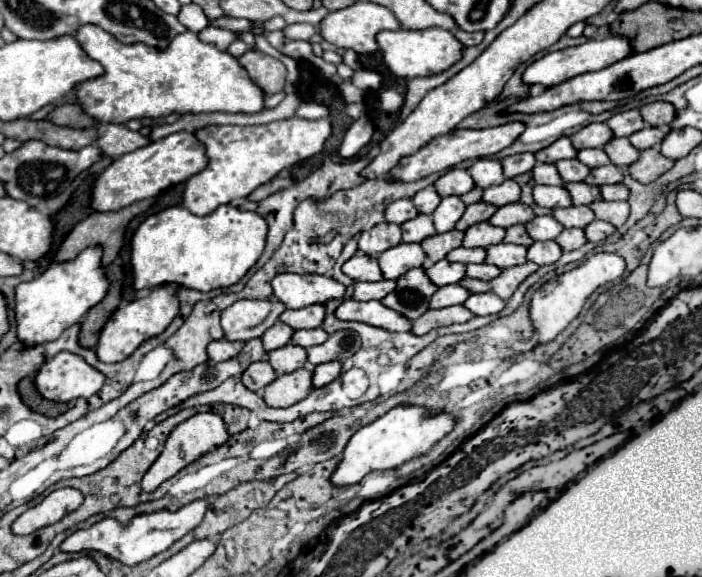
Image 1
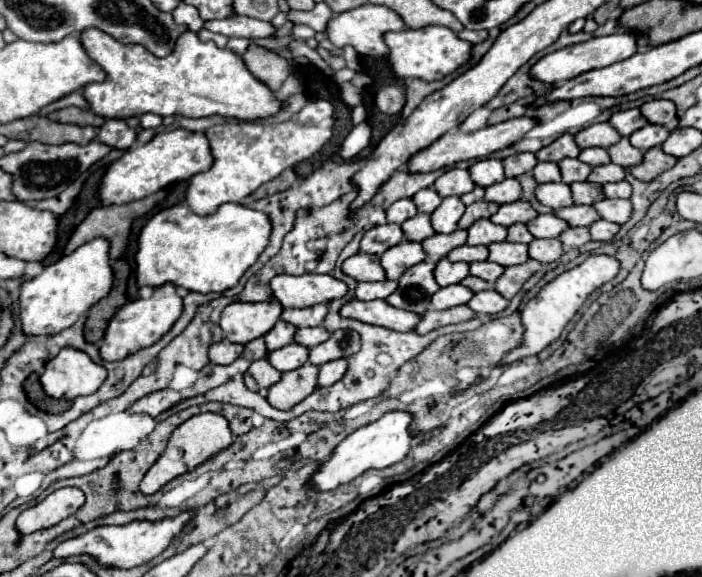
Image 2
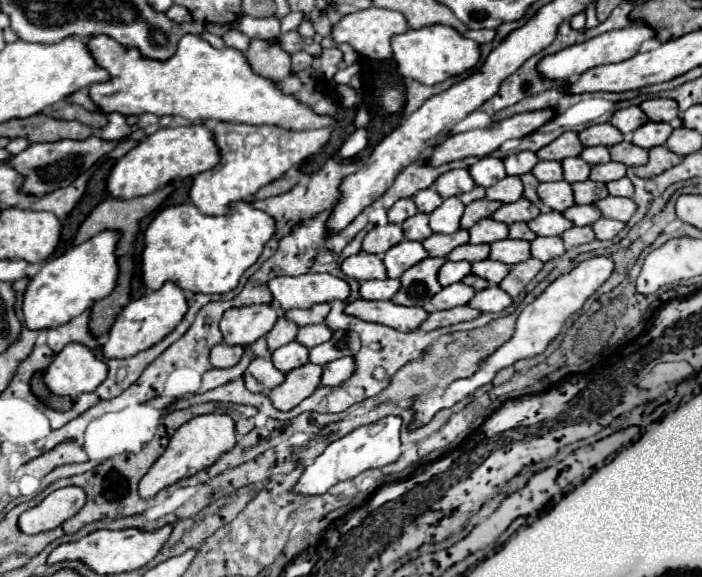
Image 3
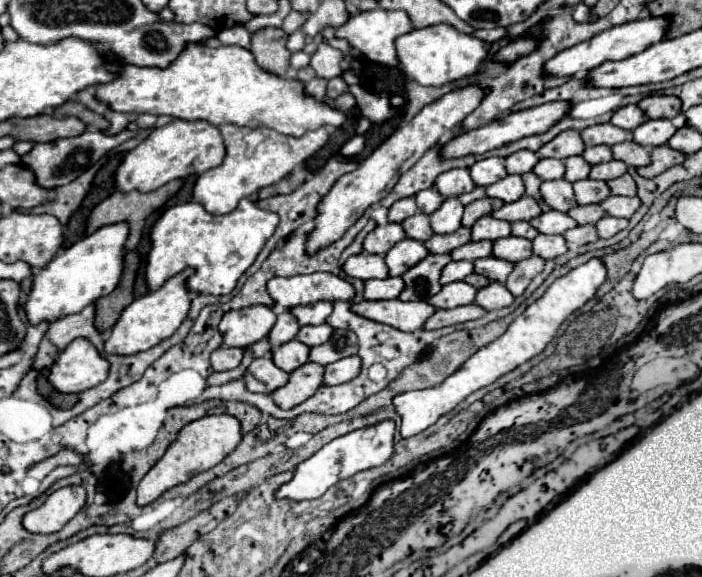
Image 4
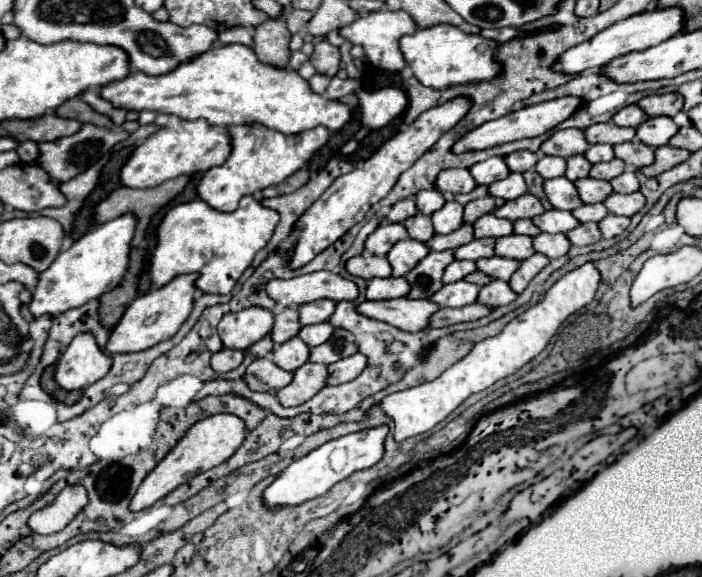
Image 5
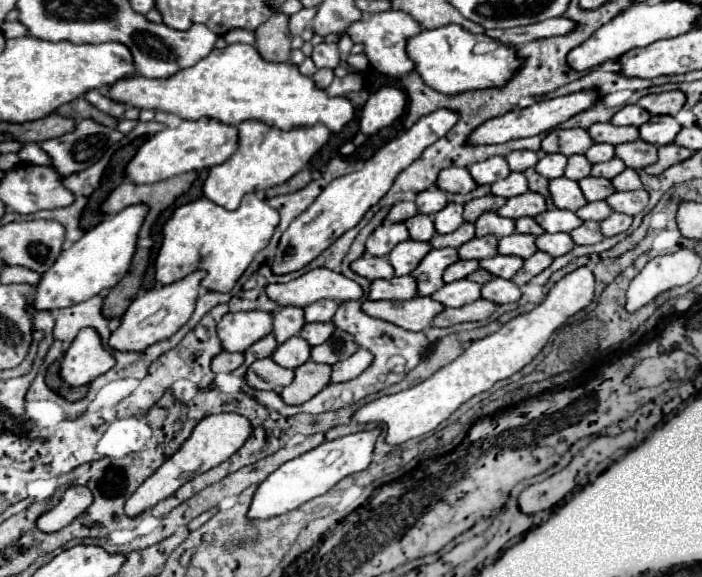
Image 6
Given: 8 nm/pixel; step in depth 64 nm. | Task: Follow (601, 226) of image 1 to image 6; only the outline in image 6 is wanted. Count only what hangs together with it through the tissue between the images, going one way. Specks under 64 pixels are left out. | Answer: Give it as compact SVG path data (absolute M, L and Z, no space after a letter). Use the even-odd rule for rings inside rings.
M612 212L606 220L600 222L602 226L602 234L608 238L608 236L616 236L620 232L626 232L632 224L632 216L626 216L626 214L618 214L618 212Z

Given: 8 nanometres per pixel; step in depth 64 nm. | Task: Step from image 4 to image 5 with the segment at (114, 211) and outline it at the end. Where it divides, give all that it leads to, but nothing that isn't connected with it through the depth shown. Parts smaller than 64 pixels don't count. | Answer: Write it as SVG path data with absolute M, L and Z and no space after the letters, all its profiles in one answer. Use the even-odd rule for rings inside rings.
M178 176L178 178L172 178L164 184L160 184L160 186L146 188L146 190L120 186L106 200L102 200L96 206L94 220L96 220L96 224L104 224L104 222L114 220L116 216L122 216L122 214L128 214L128 212L134 214L134 218L138 222L136 222L132 246L138 246L144 238L150 218L160 208L164 208L172 198L176 198L184 190L186 184L188 184L188 176Z

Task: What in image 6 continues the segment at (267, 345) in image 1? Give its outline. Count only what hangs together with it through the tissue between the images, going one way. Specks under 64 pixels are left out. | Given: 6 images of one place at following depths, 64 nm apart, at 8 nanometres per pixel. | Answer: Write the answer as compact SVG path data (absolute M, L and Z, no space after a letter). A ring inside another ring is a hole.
M296 306L278 308L272 316L274 316L274 330L272 330L272 334L276 336L278 344L286 342L292 336L298 336L302 326L306 324L304 322L304 310L296 308Z

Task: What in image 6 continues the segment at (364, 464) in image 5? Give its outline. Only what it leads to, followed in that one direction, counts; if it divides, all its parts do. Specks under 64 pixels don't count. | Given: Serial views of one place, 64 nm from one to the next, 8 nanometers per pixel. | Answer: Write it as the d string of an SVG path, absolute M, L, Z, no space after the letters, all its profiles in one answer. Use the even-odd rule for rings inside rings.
M380 428L368 430L368 432L358 432L358 434L348 434L330 442L320 444L318 448L286 462L284 466L280 466L276 472L272 472L256 490L248 518L272 518L284 512L290 512L294 508L298 508L300 504L326 494L334 484L338 484L342 478L366 470L372 462L374 456L374 444L376 438L380 436Z

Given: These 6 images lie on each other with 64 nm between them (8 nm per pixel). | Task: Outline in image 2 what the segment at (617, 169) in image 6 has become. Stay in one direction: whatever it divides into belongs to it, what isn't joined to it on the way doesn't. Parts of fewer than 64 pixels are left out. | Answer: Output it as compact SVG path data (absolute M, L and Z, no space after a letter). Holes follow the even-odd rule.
M612 162L592 168L588 176L588 182L596 182L596 184L608 184L608 182L620 182L620 180L624 180L624 168Z

